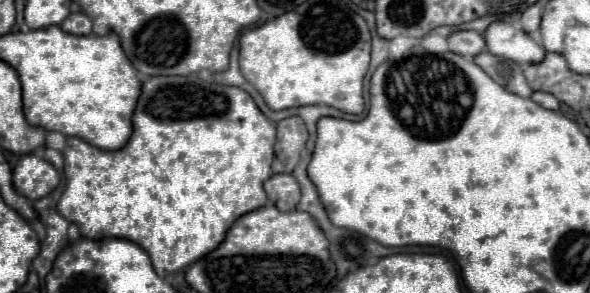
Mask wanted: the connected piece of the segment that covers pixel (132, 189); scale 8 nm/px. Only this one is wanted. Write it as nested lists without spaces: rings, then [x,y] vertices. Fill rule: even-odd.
[[[152,76],[142,82],[142,90],[138,96],[138,104],[132,114],[132,134],[130,140],[126,142],[124,148],[120,150],[100,150],[96,146],[90,146],[82,138],[66,138],[66,148],[64,148],[64,176],[66,176],[66,190],[58,202],[58,214],[62,214],[66,220],[74,222],[82,236],[100,240],[100,238],[126,238],[142,246],[154,264],[154,270],[158,276],[166,276],[172,272],[178,272],[186,268],[188,264],[196,262],[204,254],[212,252],[222,240],[226,230],[232,226],[232,222],[256,208],[262,208],[266,204],[266,192],[262,188],[264,180],[270,178],[272,170],[272,158],[274,158],[274,144],[276,144],[276,126],[260,112],[256,102],[252,100],[250,94],[246,94],[242,88],[236,86],[220,86],[214,82],[204,82],[198,76]]]

